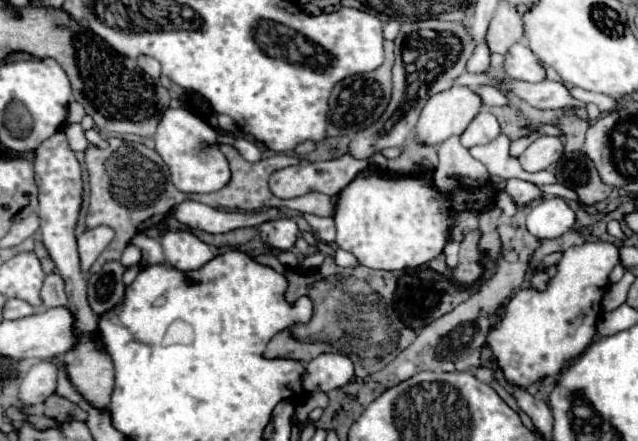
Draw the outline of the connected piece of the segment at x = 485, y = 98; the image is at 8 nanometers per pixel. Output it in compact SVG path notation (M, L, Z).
M480 85L476 89L476 95L482 99L482 105L488 105L488 107L492 107L492 105L506 105L506 97L492 85Z

